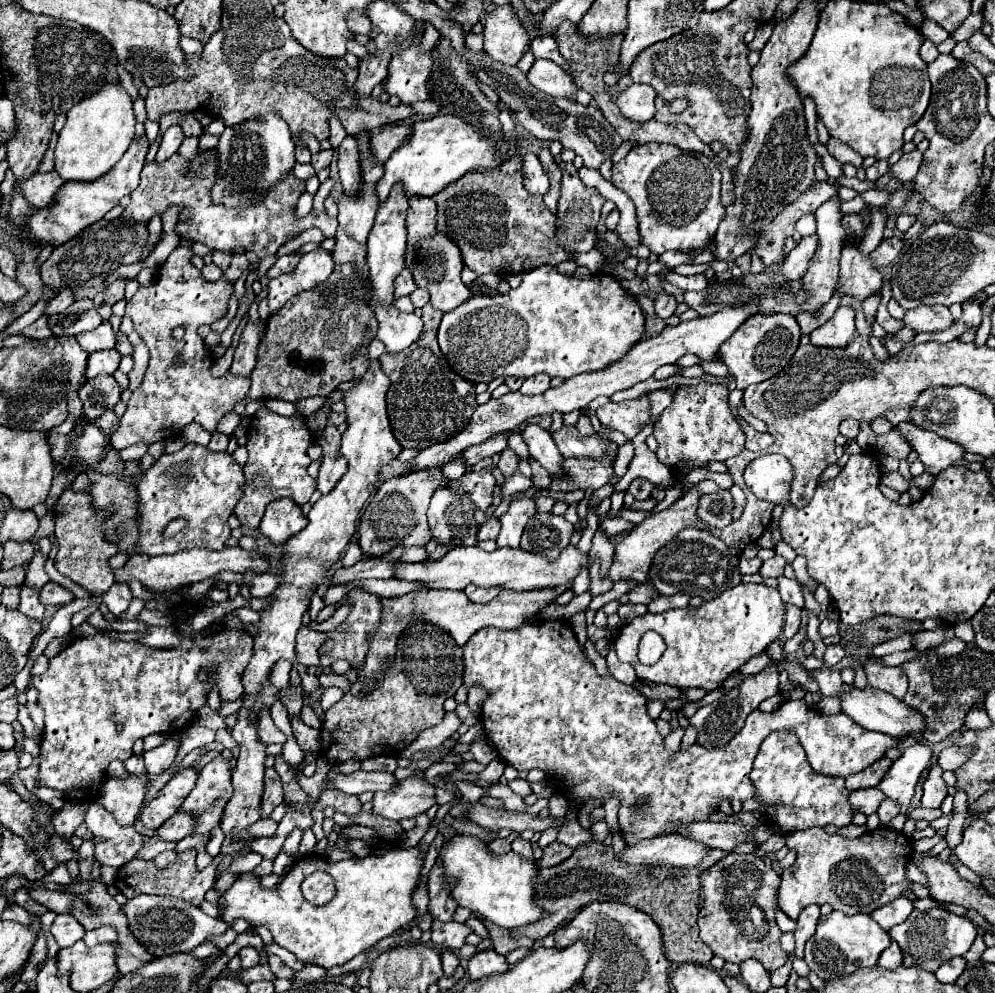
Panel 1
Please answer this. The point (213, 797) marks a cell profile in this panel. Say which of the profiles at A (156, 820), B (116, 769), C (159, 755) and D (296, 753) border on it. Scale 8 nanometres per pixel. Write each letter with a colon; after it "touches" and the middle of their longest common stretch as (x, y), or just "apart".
A: touches (189, 791)
B: apart
C: apart
D: apart

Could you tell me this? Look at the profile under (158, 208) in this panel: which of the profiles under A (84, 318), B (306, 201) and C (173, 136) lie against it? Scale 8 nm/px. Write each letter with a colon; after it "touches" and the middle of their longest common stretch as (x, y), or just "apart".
A: apart
B: touches (295, 207)
C: touches (165, 159)

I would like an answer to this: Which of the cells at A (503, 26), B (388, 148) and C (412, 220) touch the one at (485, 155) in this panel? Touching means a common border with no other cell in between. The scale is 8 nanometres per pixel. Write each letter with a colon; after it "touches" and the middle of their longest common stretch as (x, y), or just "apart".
A: apart
B: touches (401, 145)
C: touches (420, 194)

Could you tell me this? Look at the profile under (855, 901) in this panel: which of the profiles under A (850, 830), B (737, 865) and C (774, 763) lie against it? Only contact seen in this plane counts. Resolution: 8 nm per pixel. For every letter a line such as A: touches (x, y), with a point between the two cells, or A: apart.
A: touches (850, 838)
B: touches (777, 890)
C: touches (804, 829)

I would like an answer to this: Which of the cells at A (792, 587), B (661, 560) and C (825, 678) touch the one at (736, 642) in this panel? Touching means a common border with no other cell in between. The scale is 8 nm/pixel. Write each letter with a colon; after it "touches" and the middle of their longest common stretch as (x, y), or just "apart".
A: touches (780, 596)
B: touches (723, 591)
C: apart

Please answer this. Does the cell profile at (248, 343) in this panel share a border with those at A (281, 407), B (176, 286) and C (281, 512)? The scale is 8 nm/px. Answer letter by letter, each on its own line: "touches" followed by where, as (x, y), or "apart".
A: apart
B: touches (238, 377)
C: apart

